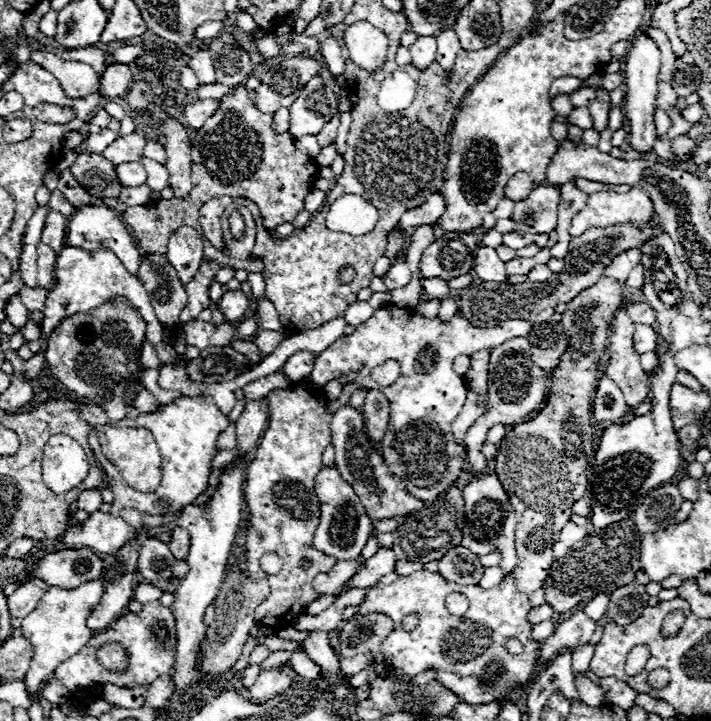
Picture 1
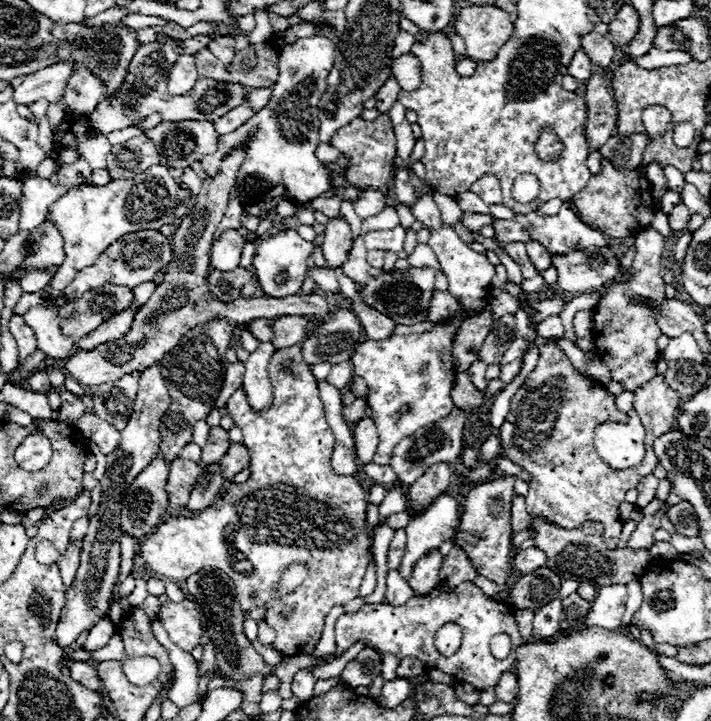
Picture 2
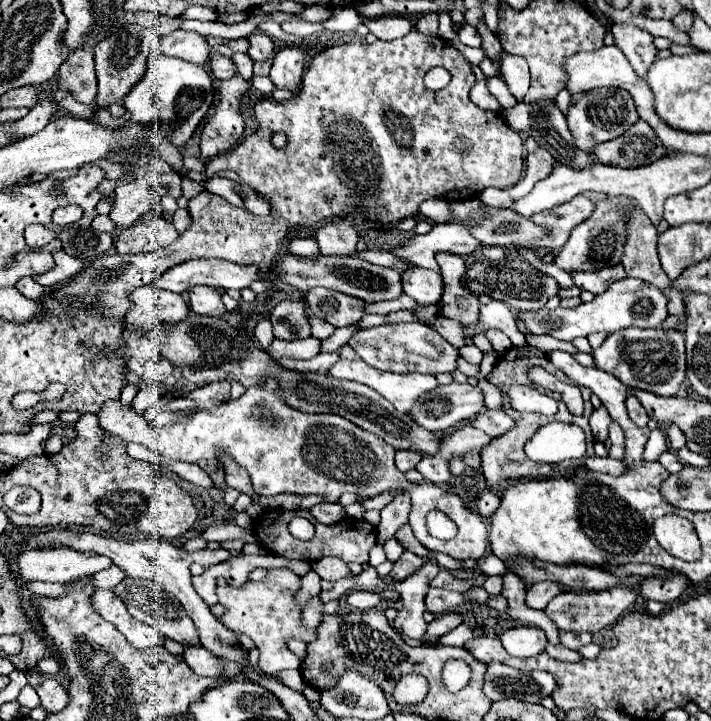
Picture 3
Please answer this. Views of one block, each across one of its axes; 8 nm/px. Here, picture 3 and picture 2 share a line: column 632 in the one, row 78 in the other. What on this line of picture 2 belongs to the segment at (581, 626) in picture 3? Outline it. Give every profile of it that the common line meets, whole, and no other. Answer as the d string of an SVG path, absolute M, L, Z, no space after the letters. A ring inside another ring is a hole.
M594 74L586 82L586 108L588 108L586 138L588 144L594 150L598 150L612 136L618 118L616 100L600 74Z

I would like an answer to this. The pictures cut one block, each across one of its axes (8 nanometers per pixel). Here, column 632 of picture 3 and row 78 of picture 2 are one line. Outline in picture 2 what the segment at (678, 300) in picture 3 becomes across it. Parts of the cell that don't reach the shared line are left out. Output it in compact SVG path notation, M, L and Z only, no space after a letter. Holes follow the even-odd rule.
M268 44L248 46L242 52L236 52L232 64L220 64L206 48L196 54L196 68L200 76L234 82L252 88L272 88L278 80L278 54Z

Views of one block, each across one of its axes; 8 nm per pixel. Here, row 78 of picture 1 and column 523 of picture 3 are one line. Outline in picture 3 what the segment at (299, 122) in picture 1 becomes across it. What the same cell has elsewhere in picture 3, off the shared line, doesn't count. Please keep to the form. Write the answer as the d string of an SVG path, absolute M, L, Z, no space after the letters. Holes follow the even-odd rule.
M624 278L614 282L606 292L596 294L592 302L580 304L576 308L556 308L556 310L548 310L548 308L540 308L536 312L518 312L518 320L524 322L524 326L528 328L530 334L550 334L558 340L568 340L572 342L578 336L588 336L592 332L616 332L622 328L630 328L630 326L638 326L638 328L654 328L660 326L666 316L668 298L654 288L648 282L640 282L636 278Z

